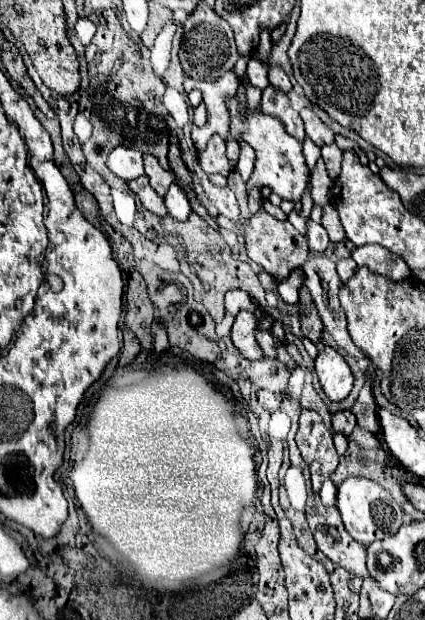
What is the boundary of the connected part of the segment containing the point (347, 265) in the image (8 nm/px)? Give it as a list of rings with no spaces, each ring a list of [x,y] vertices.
[[[345,258],[345,260],[337,262],[337,274],[339,274],[341,282],[347,282],[347,280],[353,276],[355,266],[357,266],[357,264],[353,262],[353,258]]]

